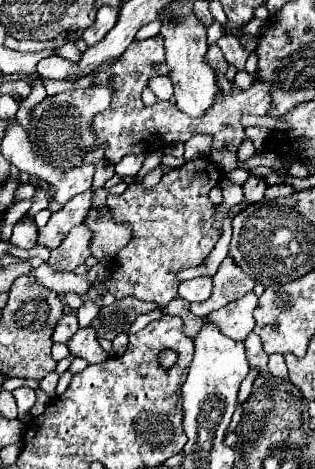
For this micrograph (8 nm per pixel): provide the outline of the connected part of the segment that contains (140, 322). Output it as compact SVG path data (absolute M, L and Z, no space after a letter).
M159 308L157 310L154 310L154 311L150 312L150 313L140 315L132 323L132 325L130 325L130 327L128 329L128 333L129 334L137 333L138 331L140 331L141 329L146 327L149 323L151 323L151 322L153 322L155 320L158 320L161 317L163 317L163 315L164 314L163 314L161 308Z

